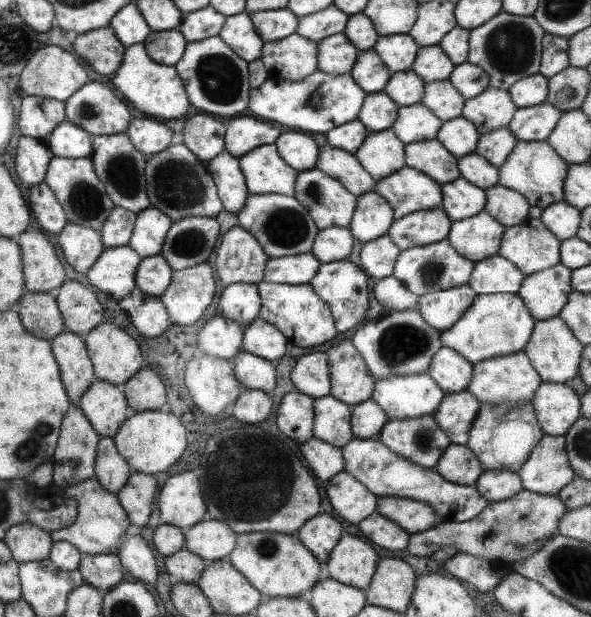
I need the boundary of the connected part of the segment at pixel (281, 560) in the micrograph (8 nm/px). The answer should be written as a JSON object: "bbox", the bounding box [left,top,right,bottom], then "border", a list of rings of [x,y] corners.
{"bbox":[226,532,320,597],"border":[[[277,532],[237,534],[234,548],[226,560],[263,597],[300,597],[318,580],[320,563],[295,535]]]}

